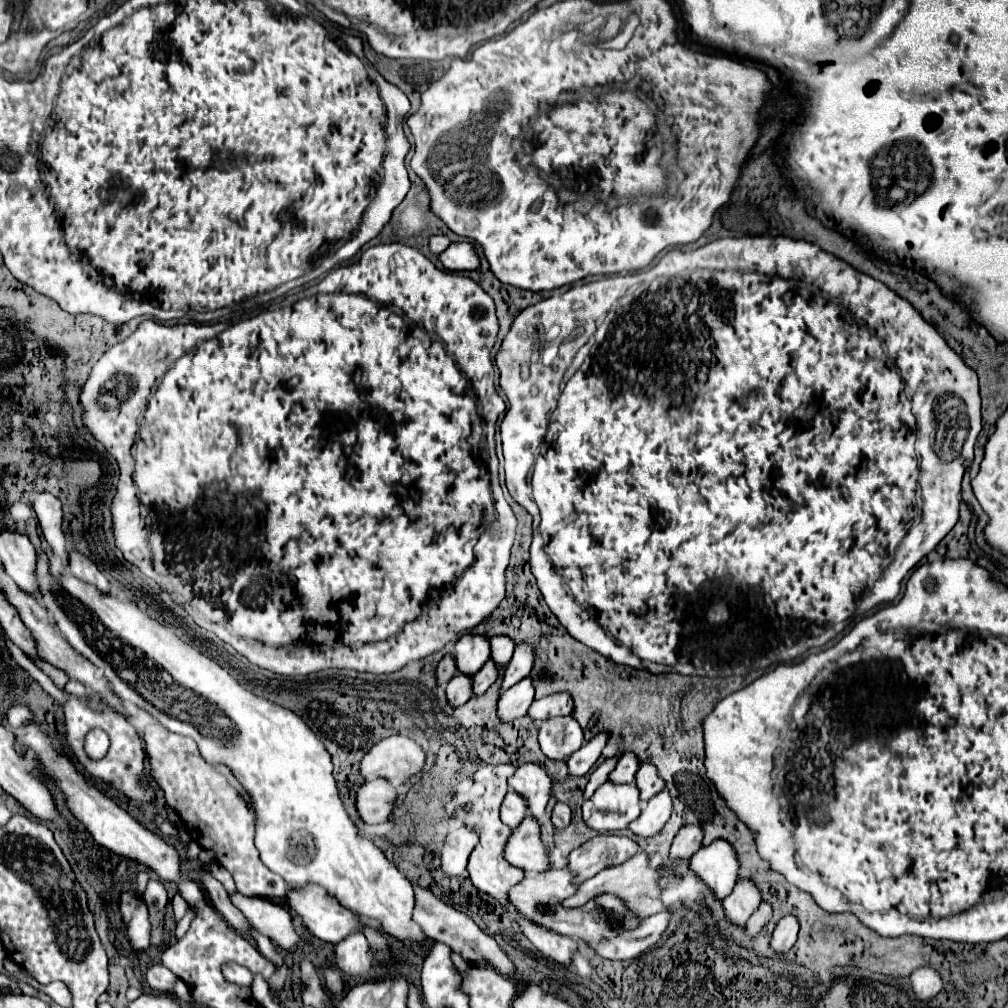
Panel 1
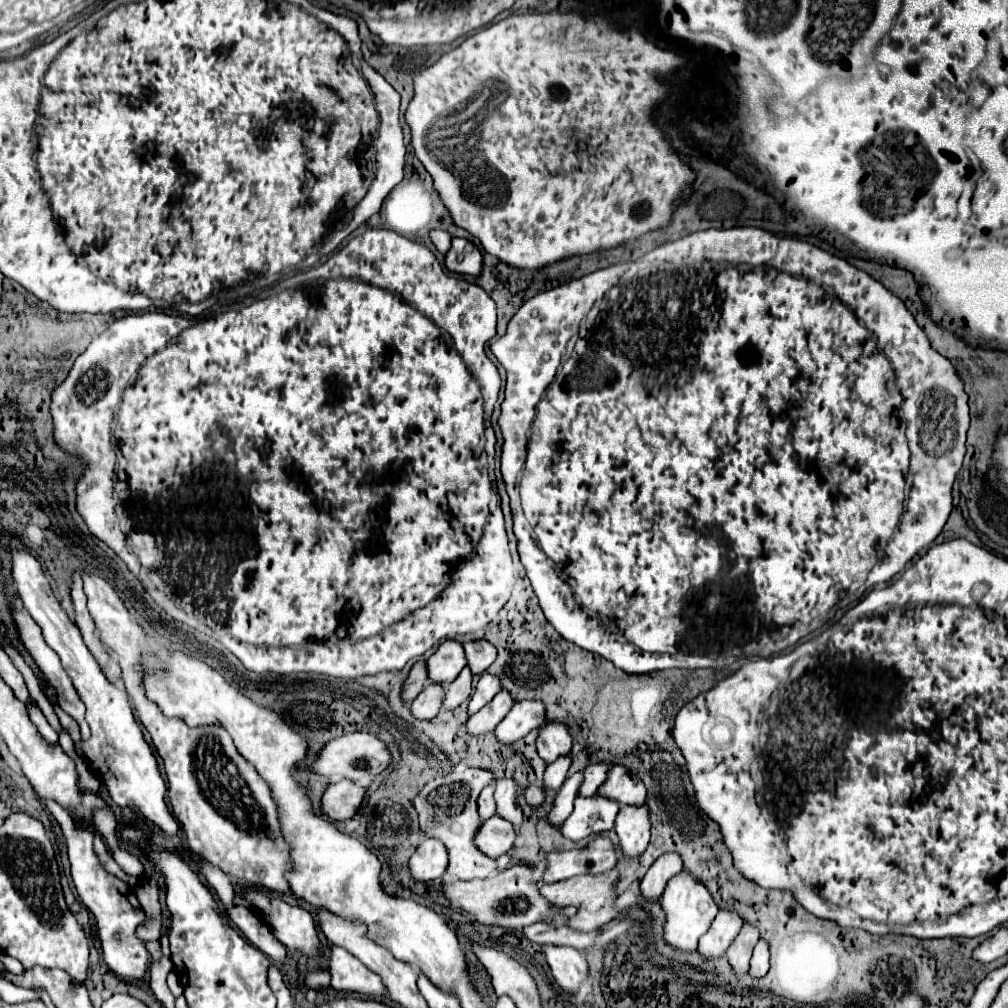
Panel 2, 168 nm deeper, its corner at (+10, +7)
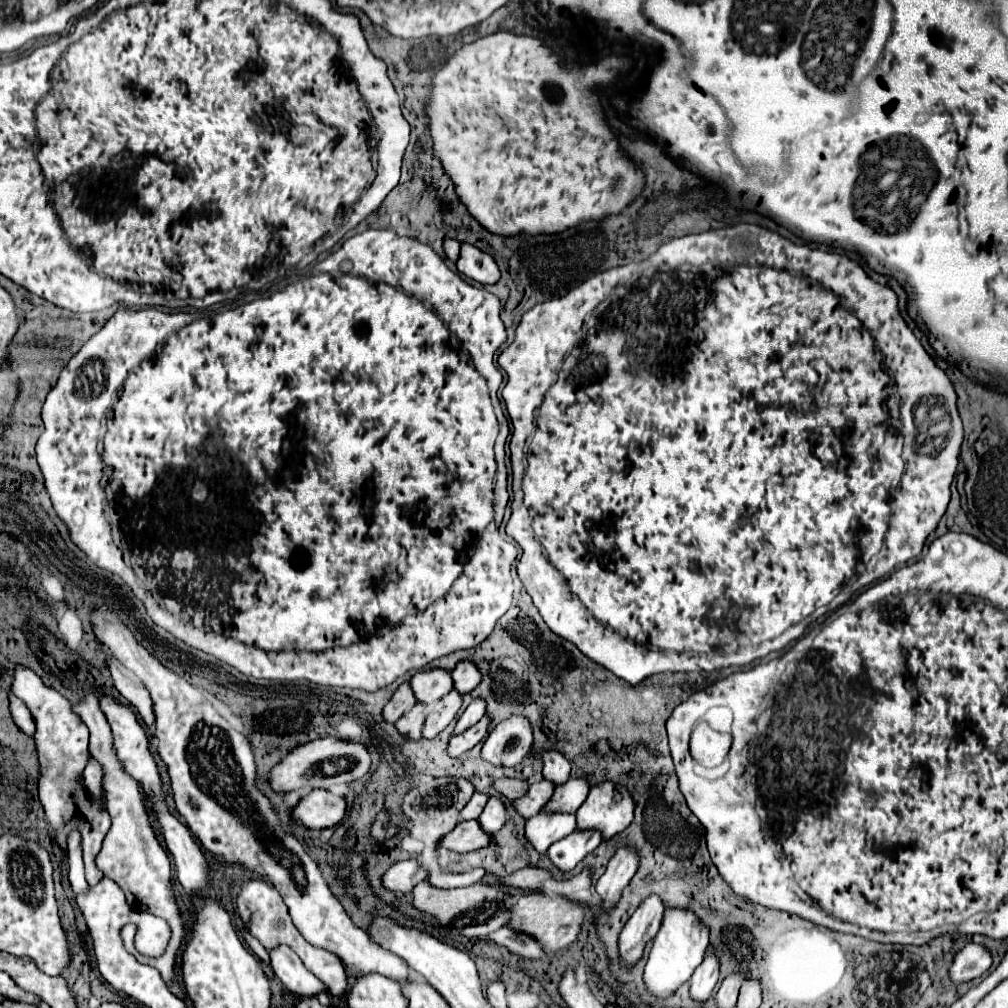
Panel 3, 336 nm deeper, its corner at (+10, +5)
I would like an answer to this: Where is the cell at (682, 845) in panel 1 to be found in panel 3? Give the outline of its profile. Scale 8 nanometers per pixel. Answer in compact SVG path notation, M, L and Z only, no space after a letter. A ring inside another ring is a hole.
M655 895L645 899L641 907L631 915L619 935L619 959L623 967L633 967L661 925L663 919L663 903Z

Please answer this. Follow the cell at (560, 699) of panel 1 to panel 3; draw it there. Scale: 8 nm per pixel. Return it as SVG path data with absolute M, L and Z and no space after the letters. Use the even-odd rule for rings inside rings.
M521 715L501 721L485 739L481 747L481 757L495 767L515 767L519 765L533 743L533 731L527 719Z

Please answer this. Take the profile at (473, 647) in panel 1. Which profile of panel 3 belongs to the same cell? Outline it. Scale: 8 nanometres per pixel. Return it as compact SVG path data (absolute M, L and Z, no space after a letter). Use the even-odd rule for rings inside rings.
M433 669L433 671L423 671L415 673L409 681L413 695L419 703L431 705L445 697L453 689L453 679L449 679L449 673L443 669Z

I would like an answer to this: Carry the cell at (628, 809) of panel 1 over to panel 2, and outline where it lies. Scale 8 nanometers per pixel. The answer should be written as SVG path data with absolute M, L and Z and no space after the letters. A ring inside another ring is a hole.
M577 797L573 813L565 819L561 833L571 841L581 841L589 835L599 835L613 829L613 821L619 813L617 801L609 797Z

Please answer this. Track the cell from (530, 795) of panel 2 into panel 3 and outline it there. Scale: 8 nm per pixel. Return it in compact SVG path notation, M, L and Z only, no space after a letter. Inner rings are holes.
M503 777L503 779L497 779L493 783L493 789L497 793L501 793L503 797L507 797L509 801L513 801L513 799L519 799L521 795L525 795L525 789L529 789L529 785L525 781L519 781L519 779Z

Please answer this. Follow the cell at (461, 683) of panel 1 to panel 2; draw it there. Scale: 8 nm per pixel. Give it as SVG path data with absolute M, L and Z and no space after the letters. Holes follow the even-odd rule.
M431 683L411 703L411 713L417 719L433 719L439 713L441 705L443 705L443 685Z

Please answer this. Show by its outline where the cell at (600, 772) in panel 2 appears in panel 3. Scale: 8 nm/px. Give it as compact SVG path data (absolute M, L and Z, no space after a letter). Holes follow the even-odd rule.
M569 779L565 787L555 787L551 799L543 805L543 813L577 813L589 793L589 783L579 779Z

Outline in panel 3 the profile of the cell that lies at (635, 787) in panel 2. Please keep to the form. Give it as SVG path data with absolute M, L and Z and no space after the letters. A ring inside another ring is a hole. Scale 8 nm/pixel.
M595 785L575 815L577 829L595 829L607 841L633 821L633 799L625 787Z

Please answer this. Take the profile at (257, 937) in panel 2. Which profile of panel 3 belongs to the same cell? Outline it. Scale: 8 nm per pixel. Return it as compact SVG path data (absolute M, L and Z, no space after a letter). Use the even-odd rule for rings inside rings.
M277 947L271 955L273 973L281 979L281 983L295 995L301 997L317 997L327 991L325 983L321 983L313 973L305 969L301 959L287 947Z

